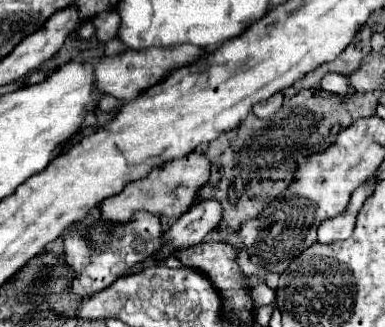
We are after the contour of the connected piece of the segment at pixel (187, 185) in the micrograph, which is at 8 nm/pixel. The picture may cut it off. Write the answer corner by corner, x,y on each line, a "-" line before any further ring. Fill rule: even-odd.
187,155
155,167
147,177
129,183
119,195
107,197
101,203
101,219
113,223
129,223
137,211
149,211
159,217
181,217
191,205
199,187
209,179
209,161
203,155

